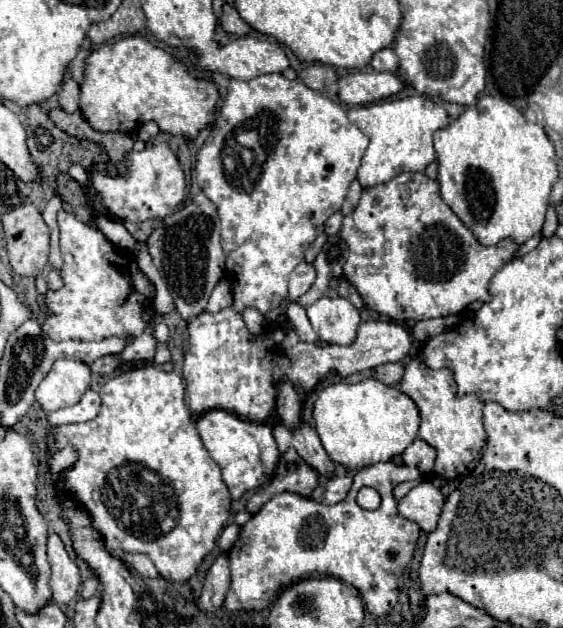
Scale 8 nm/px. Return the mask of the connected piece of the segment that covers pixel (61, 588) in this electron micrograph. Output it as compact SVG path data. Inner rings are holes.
M54 532L48 538L48 562L52 566L52 576L50 576L52 598L58 606L62 606L78 596L82 580L74 558L66 552L62 540Z

